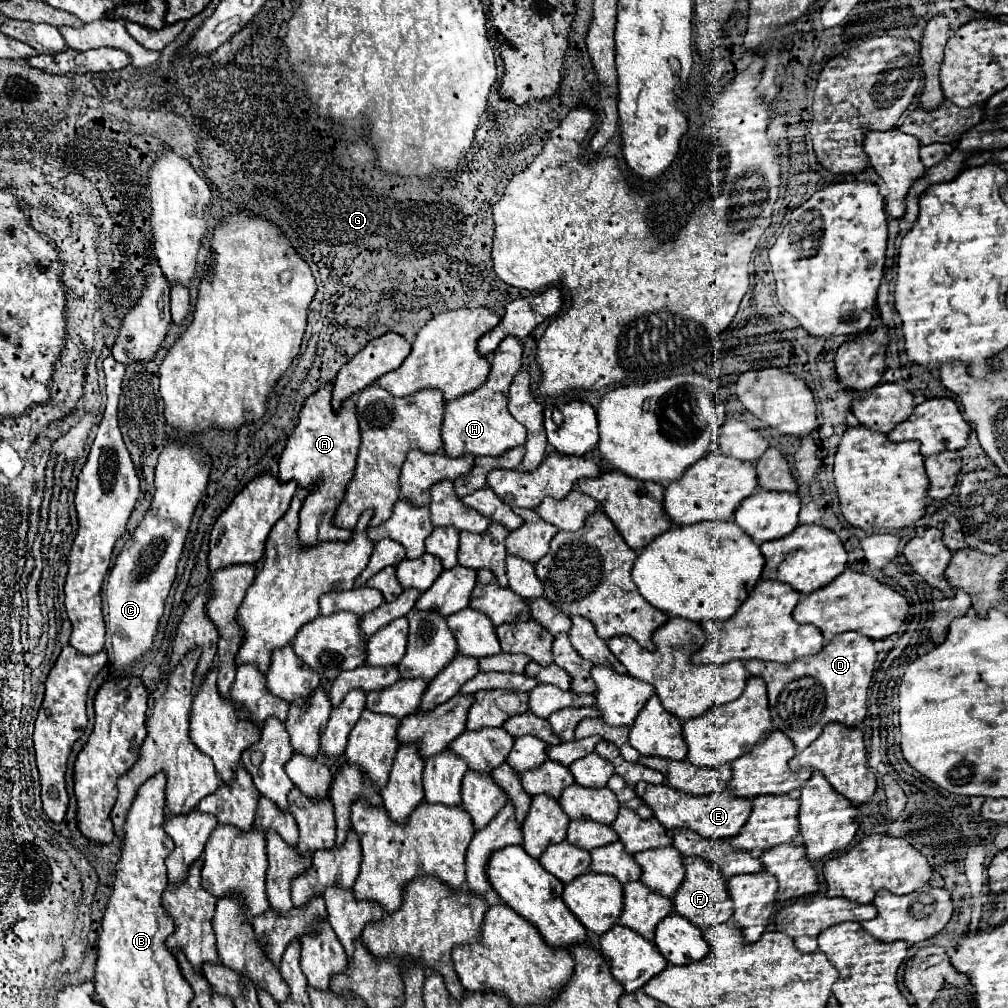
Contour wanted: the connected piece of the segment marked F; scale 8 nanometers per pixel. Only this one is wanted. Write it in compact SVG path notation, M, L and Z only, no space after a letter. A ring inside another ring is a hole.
M697 856L683 858L683 868L685 868L685 880L681 882L681 886L673 896L673 912L687 918L701 930L725 924L731 918L731 906L733 906L727 896L727 880L721 876L721 872L715 872L711 864L699 860Z

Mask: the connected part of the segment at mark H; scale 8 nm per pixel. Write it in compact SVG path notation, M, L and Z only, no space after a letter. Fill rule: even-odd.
M513 336L505 338L491 362L491 372L487 382L477 388L475 392L469 392L461 396L459 400L451 400L445 404L445 420L443 420L443 450L447 456L457 458L457 456L501 456L503 452L523 446L525 444L525 428L509 414L507 410L507 396L509 396L509 386L515 378L515 374L521 368L521 342Z

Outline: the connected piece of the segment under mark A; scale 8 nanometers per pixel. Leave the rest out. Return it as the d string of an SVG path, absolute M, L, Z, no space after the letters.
M331 384L315 392L307 398L305 406L299 414L299 424L287 440L287 446L279 458L279 474L277 478L283 482L295 480L301 488L307 488L309 494L303 500L303 508L299 512L299 542L303 548L317 546L321 542L349 542L351 530L335 528L333 514L345 496L345 488L353 478L353 466L357 462L361 436L359 424L355 416L355 402L347 398L337 412L331 408Z

